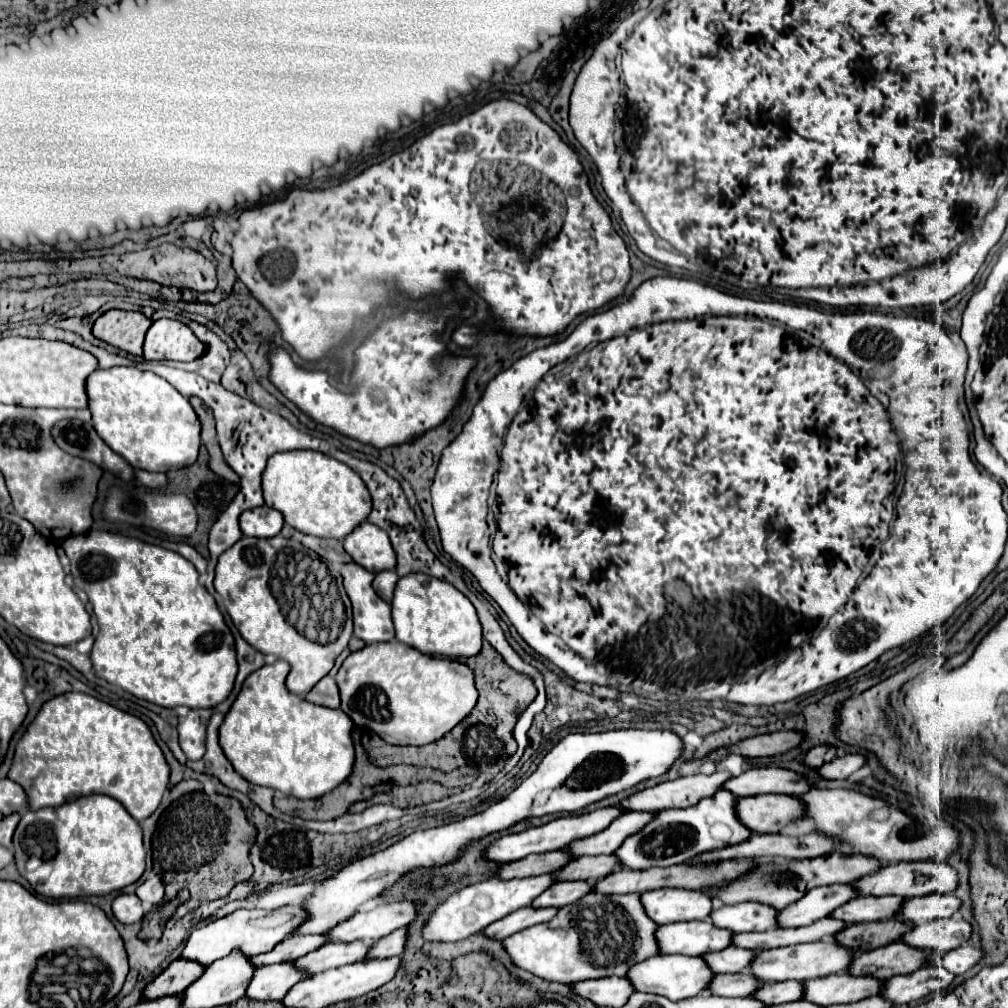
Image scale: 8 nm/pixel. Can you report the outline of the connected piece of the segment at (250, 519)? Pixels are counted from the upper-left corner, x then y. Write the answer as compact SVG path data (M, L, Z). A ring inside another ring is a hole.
M259 506L241 514L239 524L245 536L257 538L271 538L281 532L283 528L283 514L271 506Z

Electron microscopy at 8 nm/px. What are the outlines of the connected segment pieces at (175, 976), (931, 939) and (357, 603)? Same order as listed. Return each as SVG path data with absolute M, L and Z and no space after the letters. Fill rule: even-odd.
M177 958L175 962L169 964L167 970L163 970L143 992L143 998L155 1000L159 996L169 996L169 994L179 994L183 988L189 988L205 968L201 964L195 964L195 960L183 960Z
M947 918L947 920L935 920L929 924L915 926L911 932L907 932L901 940L913 948L931 948L939 954L949 952L963 942L971 938L973 926L963 918Z
M345 564L341 568L341 576L353 604L355 636L367 644L393 640L395 630L391 622L391 606L375 594L371 586L373 574L359 564Z

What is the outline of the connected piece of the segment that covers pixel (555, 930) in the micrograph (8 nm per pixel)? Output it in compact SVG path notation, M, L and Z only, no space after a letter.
M587 894L583 900L563 906L551 922L535 924L527 930L515 932L503 944L517 966L547 980L573 984L579 980L625 976L631 966L661 954L659 944L655 944L655 928L659 928L659 924L649 920L649 916L643 912L643 904L639 904L639 894Z

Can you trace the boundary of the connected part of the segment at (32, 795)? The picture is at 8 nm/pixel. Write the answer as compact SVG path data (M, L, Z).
M67 692L43 704L41 712L19 740L13 766L9 770L9 778L21 784L29 794L29 810L61 806L87 794L107 794L119 800L137 822L149 818L157 810L163 794L167 792L169 774L171 770L163 750L141 718L81 692Z

